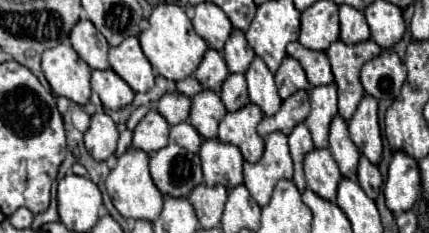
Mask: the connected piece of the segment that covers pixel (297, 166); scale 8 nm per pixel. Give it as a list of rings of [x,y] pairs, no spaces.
[[[298,124],[292,134],[288,136],[288,144],[290,144],[290,156],[294,160],[294,184],[300,192],[306,190],[306,180],[304,180],[304,170],[302,170],[302,162],[304,162],[304,156],[308,152],[314,150],[314,144],[312,144],[312,136],[310,136],[310,130],[306,128],[306,124]]]

